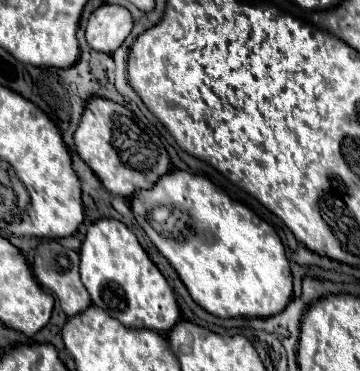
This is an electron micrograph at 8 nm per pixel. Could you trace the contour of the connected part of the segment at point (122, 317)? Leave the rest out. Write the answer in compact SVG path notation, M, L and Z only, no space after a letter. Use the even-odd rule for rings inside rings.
M98 219L90 225L80 247L80 275L92 303L124 327L170 331L180 319L176 297L164 275L150 261L136 235L116 219Z

